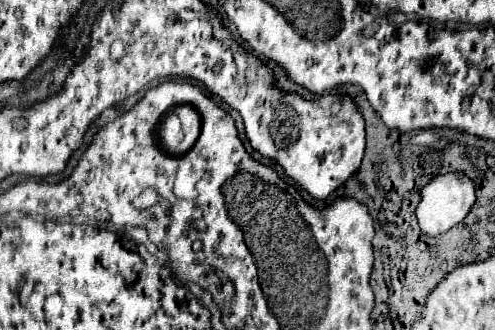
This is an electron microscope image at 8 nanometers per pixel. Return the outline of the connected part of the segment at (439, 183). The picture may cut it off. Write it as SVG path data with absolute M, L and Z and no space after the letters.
M447 173L435 177L427 187L421 191L421 203L417 207L417 221L423 233L427 235L443 235L455 225L459 225L471 211L475 203L475 183L465 173Z

